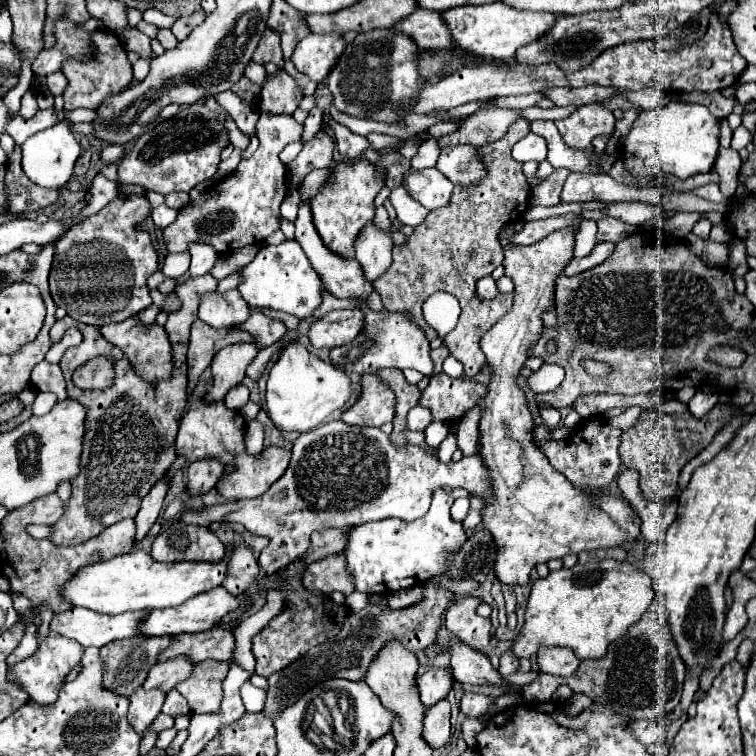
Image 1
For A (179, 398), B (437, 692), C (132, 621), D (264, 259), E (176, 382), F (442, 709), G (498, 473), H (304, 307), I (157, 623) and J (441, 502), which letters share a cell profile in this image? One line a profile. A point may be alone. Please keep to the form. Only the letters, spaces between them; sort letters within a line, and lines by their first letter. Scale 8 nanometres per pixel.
A E
B
C
D H
F
G
I
J

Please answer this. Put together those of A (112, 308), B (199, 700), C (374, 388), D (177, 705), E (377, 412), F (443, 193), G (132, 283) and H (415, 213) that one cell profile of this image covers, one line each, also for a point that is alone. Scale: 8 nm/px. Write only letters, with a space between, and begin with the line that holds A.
A G
B
C E
D
F
H

